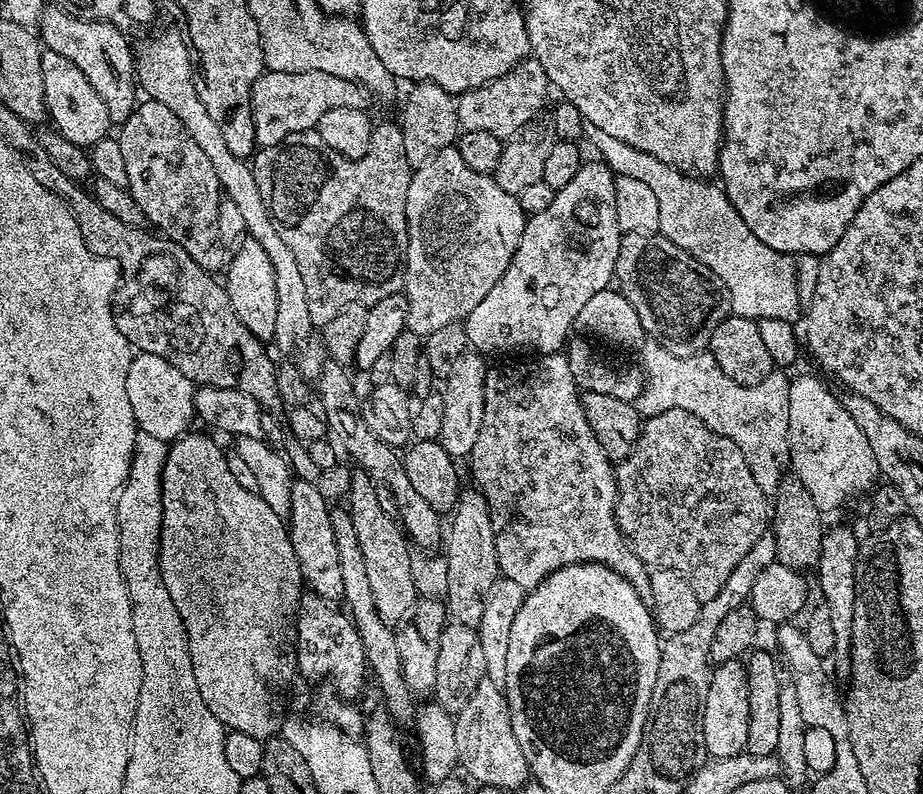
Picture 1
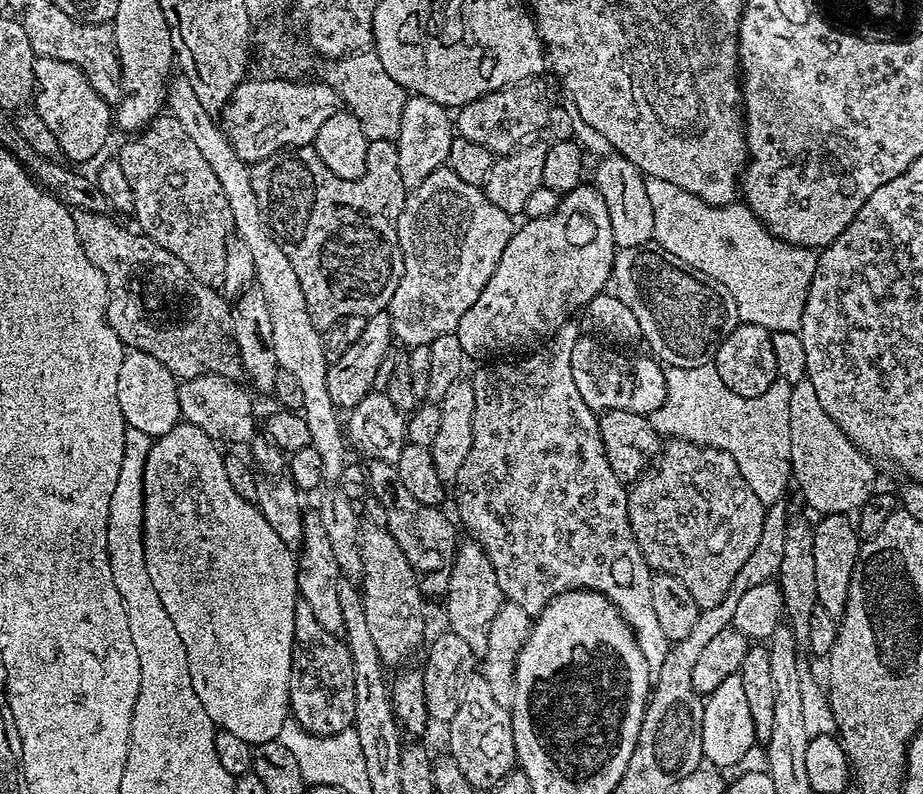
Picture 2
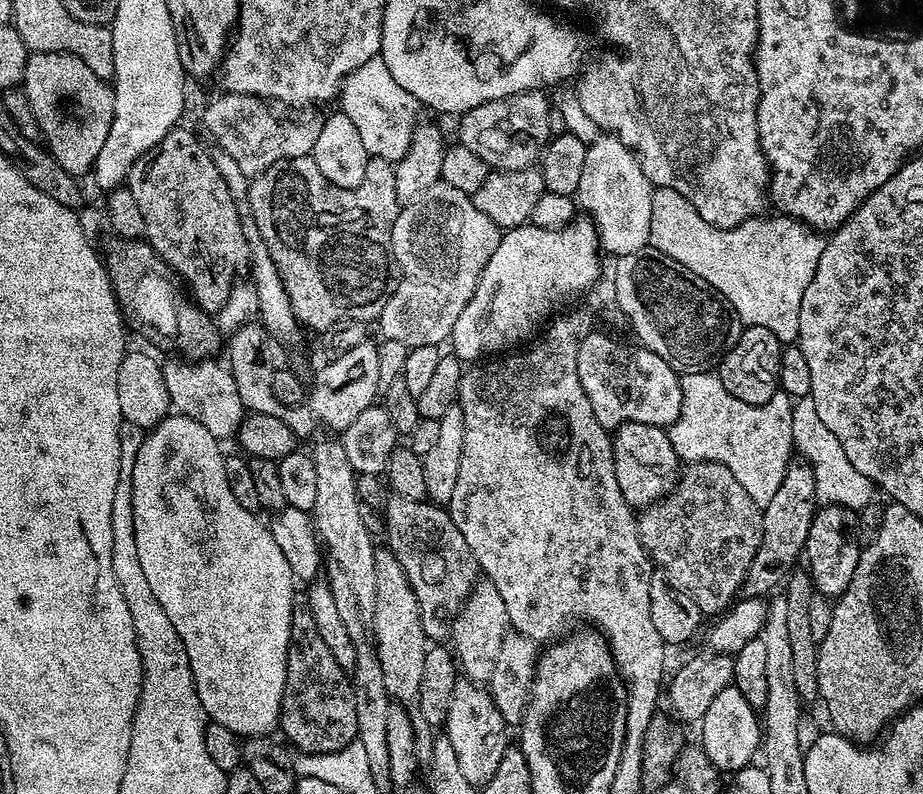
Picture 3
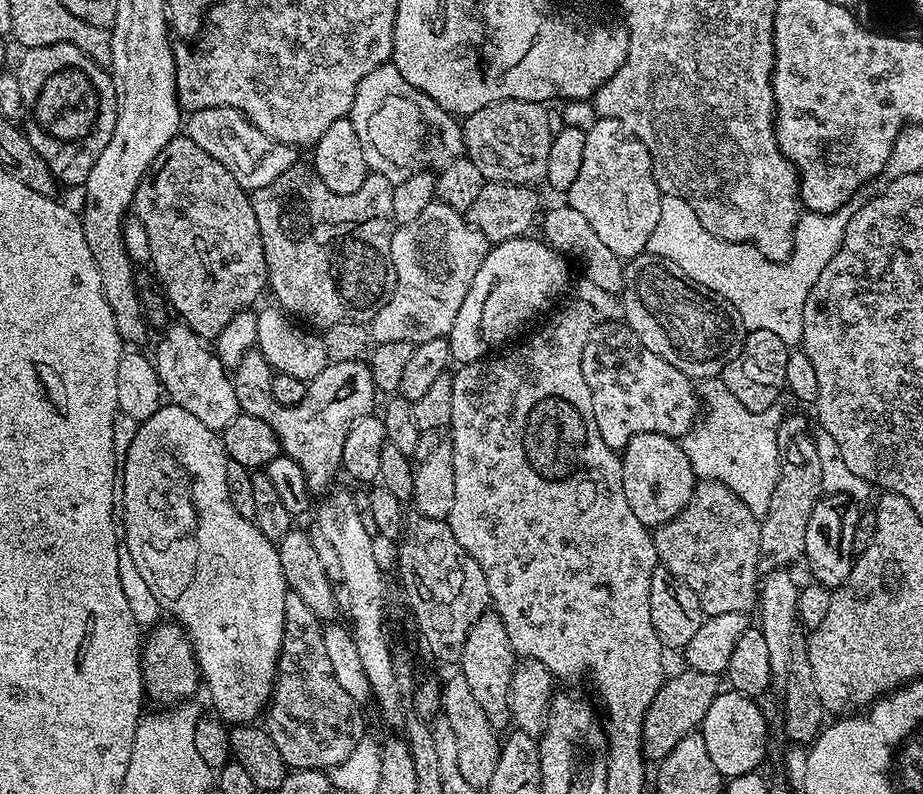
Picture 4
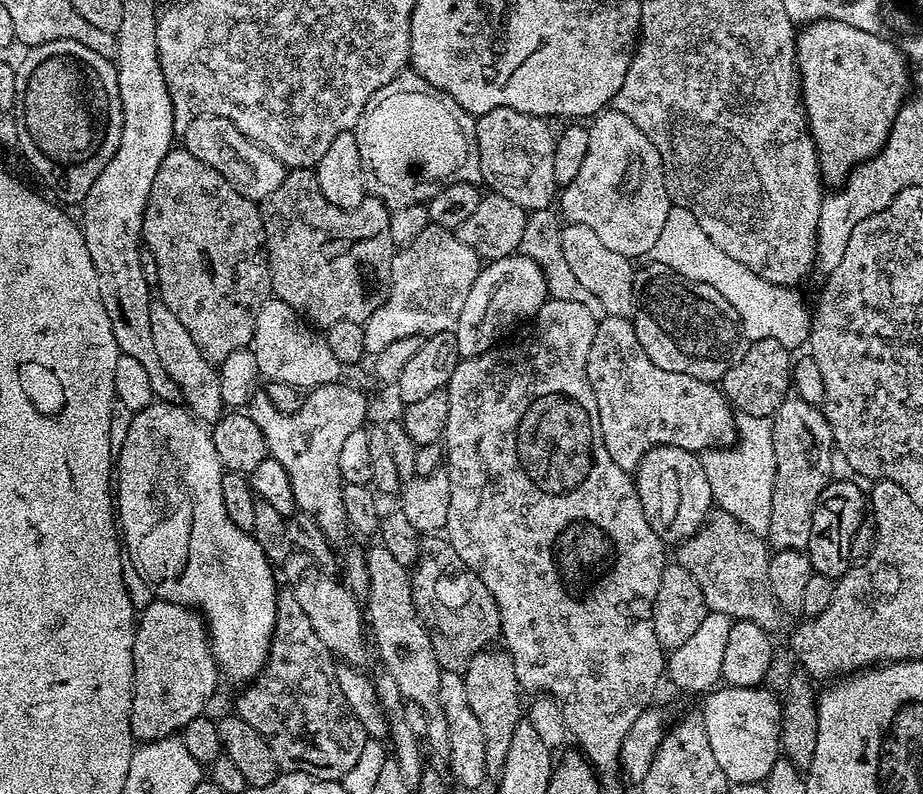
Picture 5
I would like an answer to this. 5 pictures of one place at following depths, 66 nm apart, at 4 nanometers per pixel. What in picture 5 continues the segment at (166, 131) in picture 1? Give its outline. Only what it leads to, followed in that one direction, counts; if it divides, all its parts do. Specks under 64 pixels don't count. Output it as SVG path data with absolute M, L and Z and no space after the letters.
M183 146L173 147L162 158L144 211L143 243L156 263L159 299L174 312L194 338L198 350L211 362L225 360L232 352L248 348L256 329L258 310L273 295L271 271L264 245L261 205L246 198L214 166L208 166Z

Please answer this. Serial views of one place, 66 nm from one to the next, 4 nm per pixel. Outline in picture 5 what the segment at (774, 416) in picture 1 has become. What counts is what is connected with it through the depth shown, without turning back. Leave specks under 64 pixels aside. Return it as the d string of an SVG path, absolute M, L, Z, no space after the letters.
M737 415L734 443L710 448L703 453L702 459L715 505L742 522L755 536L767 537L776 473L771 419L766 416Z

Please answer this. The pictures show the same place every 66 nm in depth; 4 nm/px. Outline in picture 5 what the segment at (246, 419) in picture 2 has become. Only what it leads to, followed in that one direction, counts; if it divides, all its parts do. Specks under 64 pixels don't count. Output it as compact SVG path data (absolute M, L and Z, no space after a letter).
M154 300L150 310L151 337L162 361L163 369L178 384L181 399L188 411L201 423L216 423L225 411L226 405L221 394L219 371L215 365L198 350L194 338L174 312L161 300Z

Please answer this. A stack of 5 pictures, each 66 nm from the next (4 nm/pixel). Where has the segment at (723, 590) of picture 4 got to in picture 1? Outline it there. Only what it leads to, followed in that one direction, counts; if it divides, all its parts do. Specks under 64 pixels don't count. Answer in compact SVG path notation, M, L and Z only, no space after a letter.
M665 408L657 411L656 416L652 416L643 421L640 436L632 445L630 451L615 465L614 473L616 479L616 525L620 527L620 533L628 542L629 548L635 552L636 557L640 559L649 569L661 568L662 570L674 570L690 582L690 587L694 589L694 594L700 601L709 600L726 586L726 578L734 571L734 566L746 558L746 553L754 547L754 542L762 538L770 528L770 500L765 496L764 491L758 482L754 482L754 474L750 474L750 466L746 458L742 458L742 450L734 446L725 436L720 436L703 424L694 414L690 414L681 408Z

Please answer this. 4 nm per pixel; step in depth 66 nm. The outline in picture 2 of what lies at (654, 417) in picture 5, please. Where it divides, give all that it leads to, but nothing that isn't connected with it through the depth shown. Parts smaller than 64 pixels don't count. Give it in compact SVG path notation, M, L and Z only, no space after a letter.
M582 334L578 342L574 342L570 350L570 371L574 374L578 394L582 394L582 402L597 414L610 410L645 414L658 411L666 398L665 369L651 355L627 356L624 352L627 351L609 346L592 334Z

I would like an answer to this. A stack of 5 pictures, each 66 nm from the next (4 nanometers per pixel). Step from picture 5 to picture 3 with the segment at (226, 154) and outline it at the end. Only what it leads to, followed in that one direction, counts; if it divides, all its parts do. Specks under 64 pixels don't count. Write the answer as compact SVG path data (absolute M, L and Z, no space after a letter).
M233 92L220 94L217 100L210 101L204 108L204 128L212 135L215 147L230 154L230 158L238 162L238 170L242 170L242 174L249 178L293 157L309 155L316 141L315 123L296 124L293 128L287 128L276 121L275 114L268 108L271 107L259 96Z

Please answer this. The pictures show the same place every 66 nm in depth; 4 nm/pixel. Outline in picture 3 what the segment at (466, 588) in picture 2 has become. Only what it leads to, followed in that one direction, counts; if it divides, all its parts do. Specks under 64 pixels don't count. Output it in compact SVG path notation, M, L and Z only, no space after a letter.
M486 578L473 583L472 591L468 593L468 601L452 621L450 633L451 643L456 643L454 655L467 679L477 682L491 681L498 650L502 650L502 642L509 632L506 602L502 602L502 594L498 594L498 590Z

